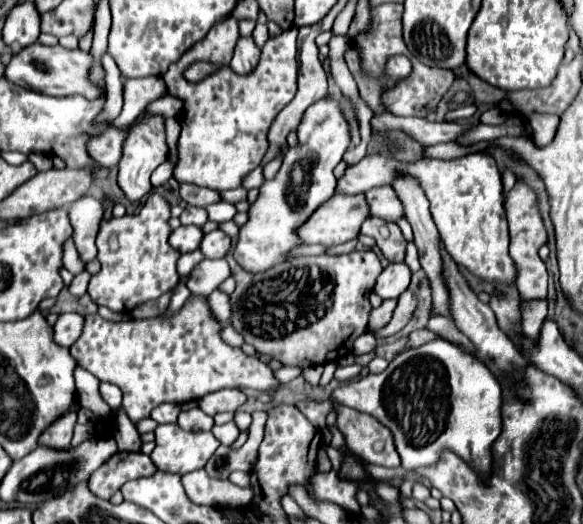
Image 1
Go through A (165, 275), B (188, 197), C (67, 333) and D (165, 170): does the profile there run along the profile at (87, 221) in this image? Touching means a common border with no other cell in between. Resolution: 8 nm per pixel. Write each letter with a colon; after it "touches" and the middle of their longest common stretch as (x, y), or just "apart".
A: touches (96, 236)
B: apart
C: apart
D: apart

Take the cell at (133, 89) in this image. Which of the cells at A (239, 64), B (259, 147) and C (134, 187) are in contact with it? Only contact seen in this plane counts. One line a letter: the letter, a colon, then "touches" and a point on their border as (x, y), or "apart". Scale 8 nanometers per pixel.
A: apart
B: touches (165, 83)
C: touches (135, 117)

